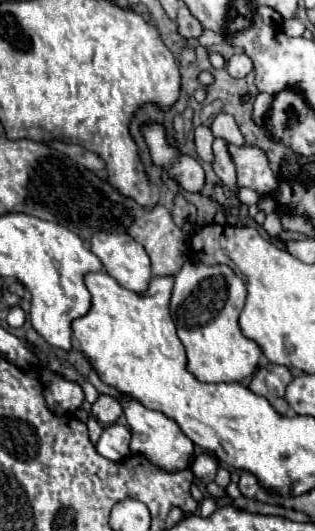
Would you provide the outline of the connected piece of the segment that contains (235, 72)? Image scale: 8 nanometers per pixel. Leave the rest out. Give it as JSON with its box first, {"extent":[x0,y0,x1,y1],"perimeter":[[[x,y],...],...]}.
{"extent":[226,52,252,78],"perimeter":[[[244,52],[234,54],[234,56],[230,56],[230,58],[226,60],[226,70],[228,70],[228,74],[234,76],[234,78],[244,78],[244,76],[252,70],[252,60],[250,60]]]}

